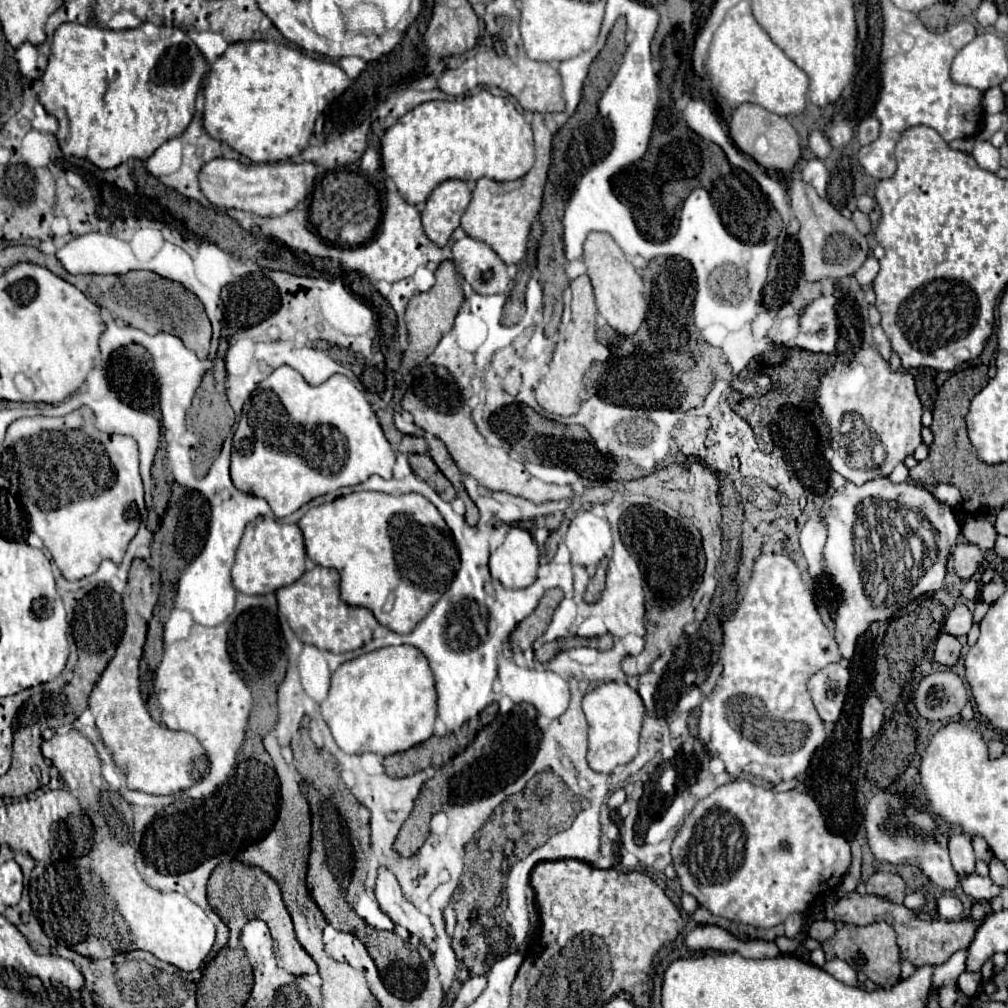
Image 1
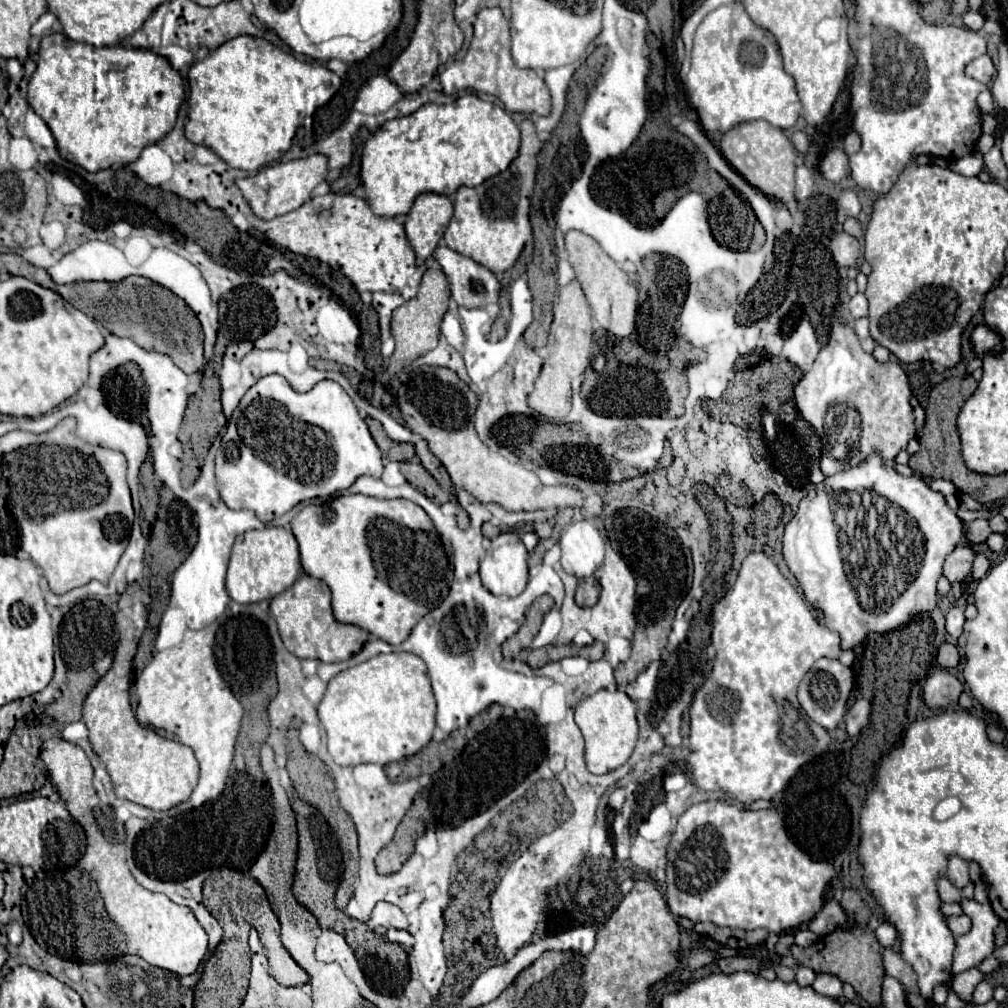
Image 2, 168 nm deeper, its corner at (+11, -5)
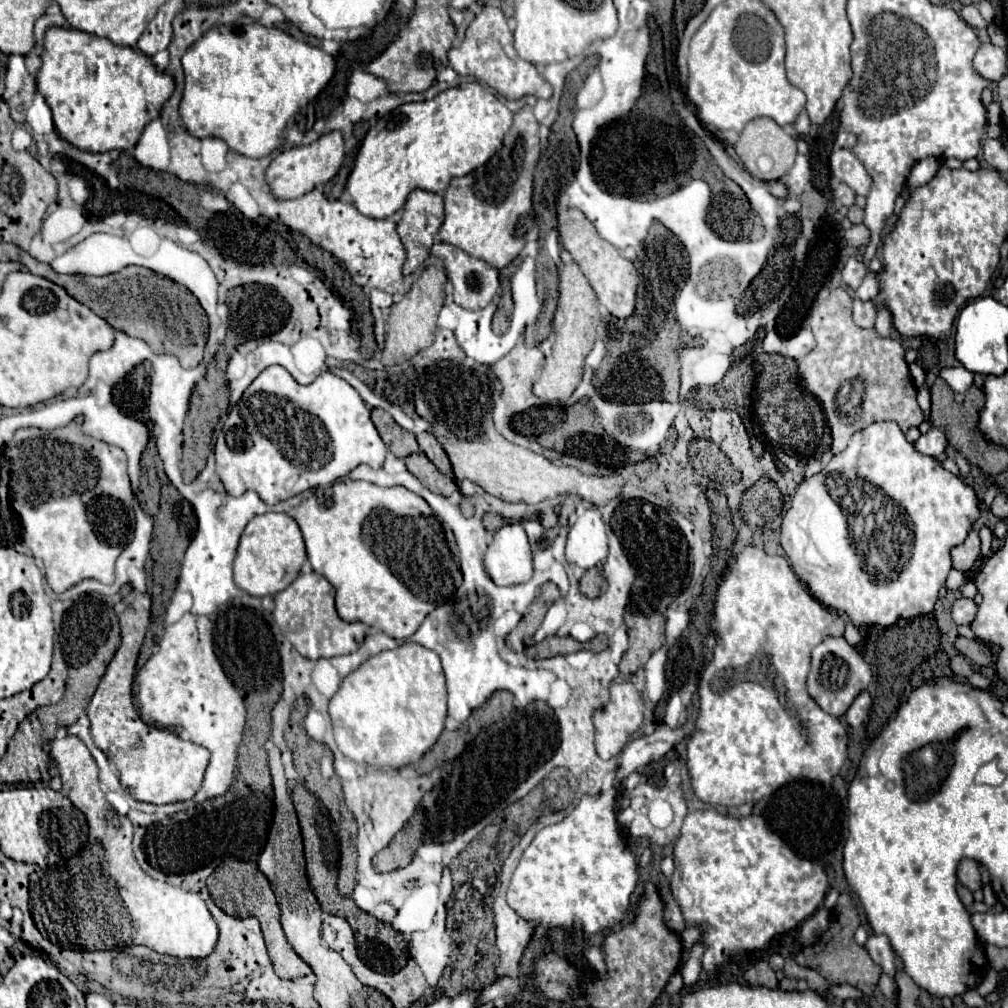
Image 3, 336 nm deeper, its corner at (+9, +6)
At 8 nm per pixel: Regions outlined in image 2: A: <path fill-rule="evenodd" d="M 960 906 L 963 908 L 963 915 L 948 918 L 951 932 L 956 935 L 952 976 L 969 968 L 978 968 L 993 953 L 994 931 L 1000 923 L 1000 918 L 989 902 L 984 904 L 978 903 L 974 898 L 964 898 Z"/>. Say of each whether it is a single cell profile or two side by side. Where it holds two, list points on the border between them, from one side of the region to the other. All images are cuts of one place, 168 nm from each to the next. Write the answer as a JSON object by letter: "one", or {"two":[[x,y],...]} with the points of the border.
{"A":{"two":[[963,914],[971,921],[971,926],[967,932],[956,936]]}}

